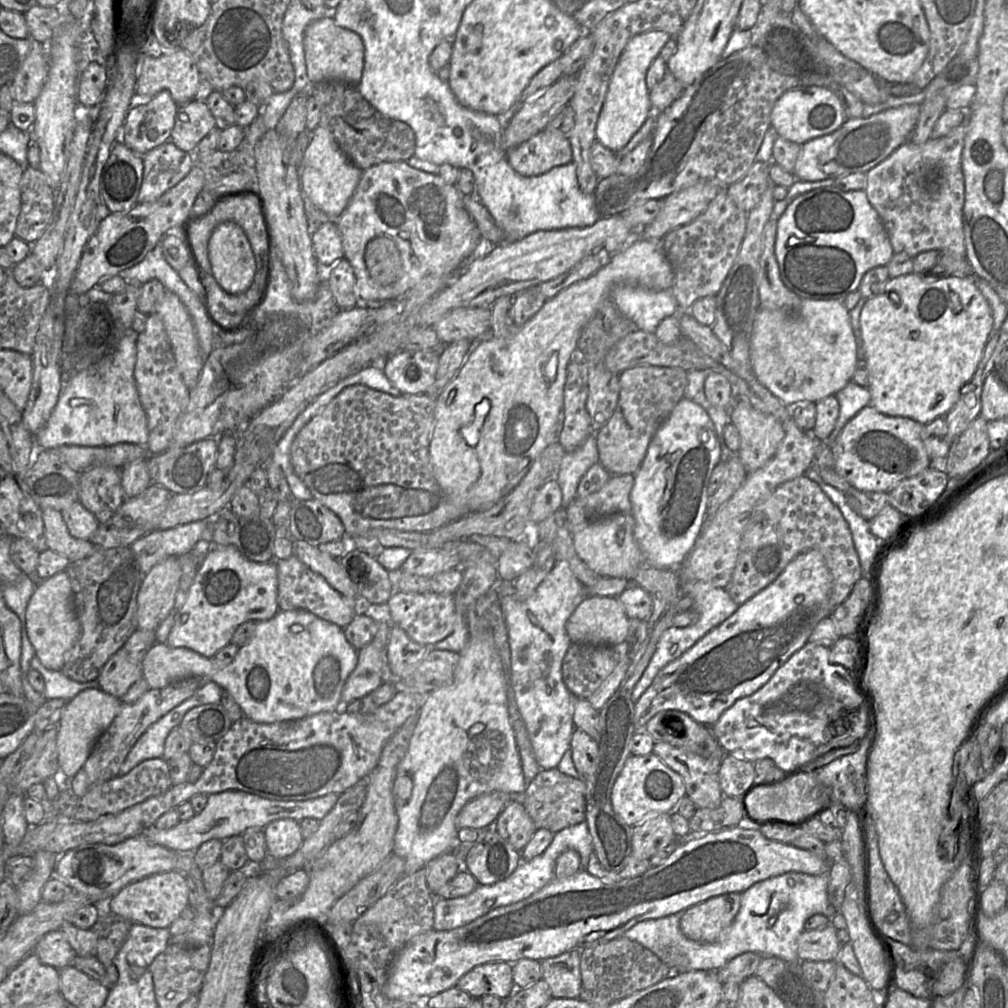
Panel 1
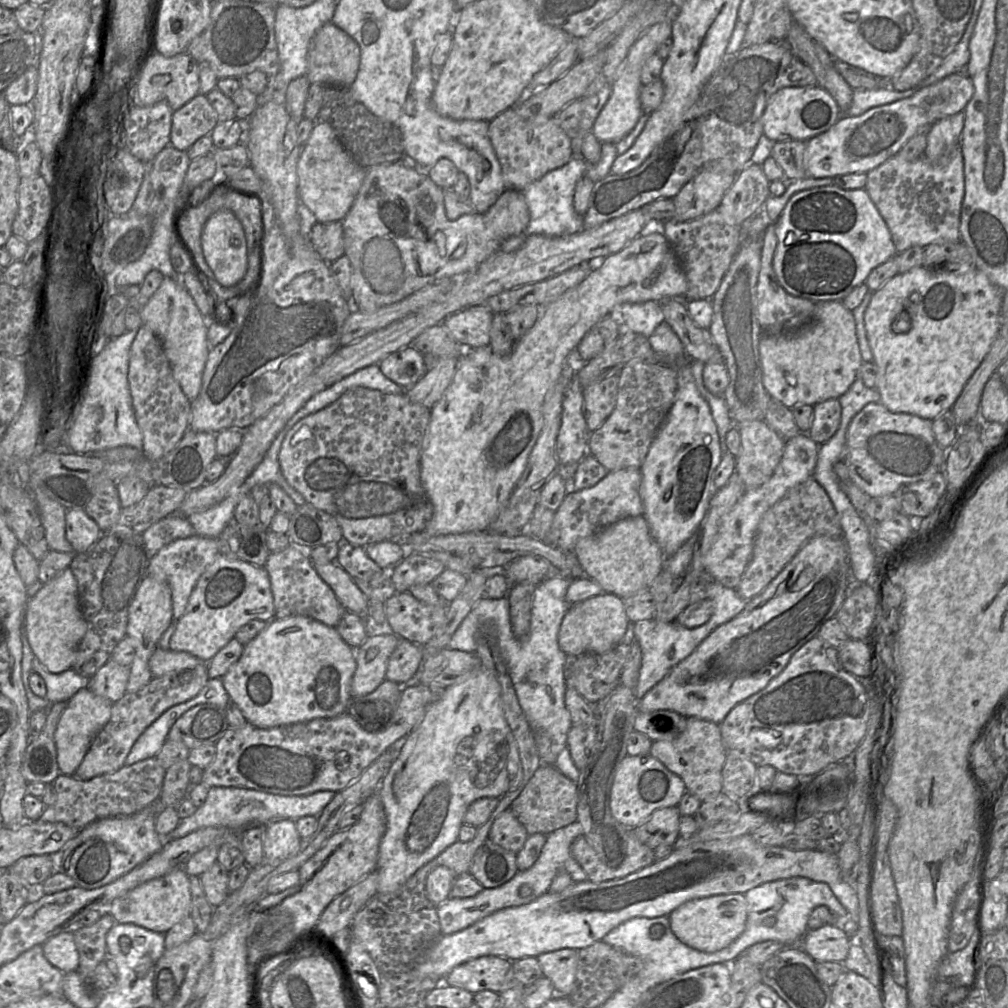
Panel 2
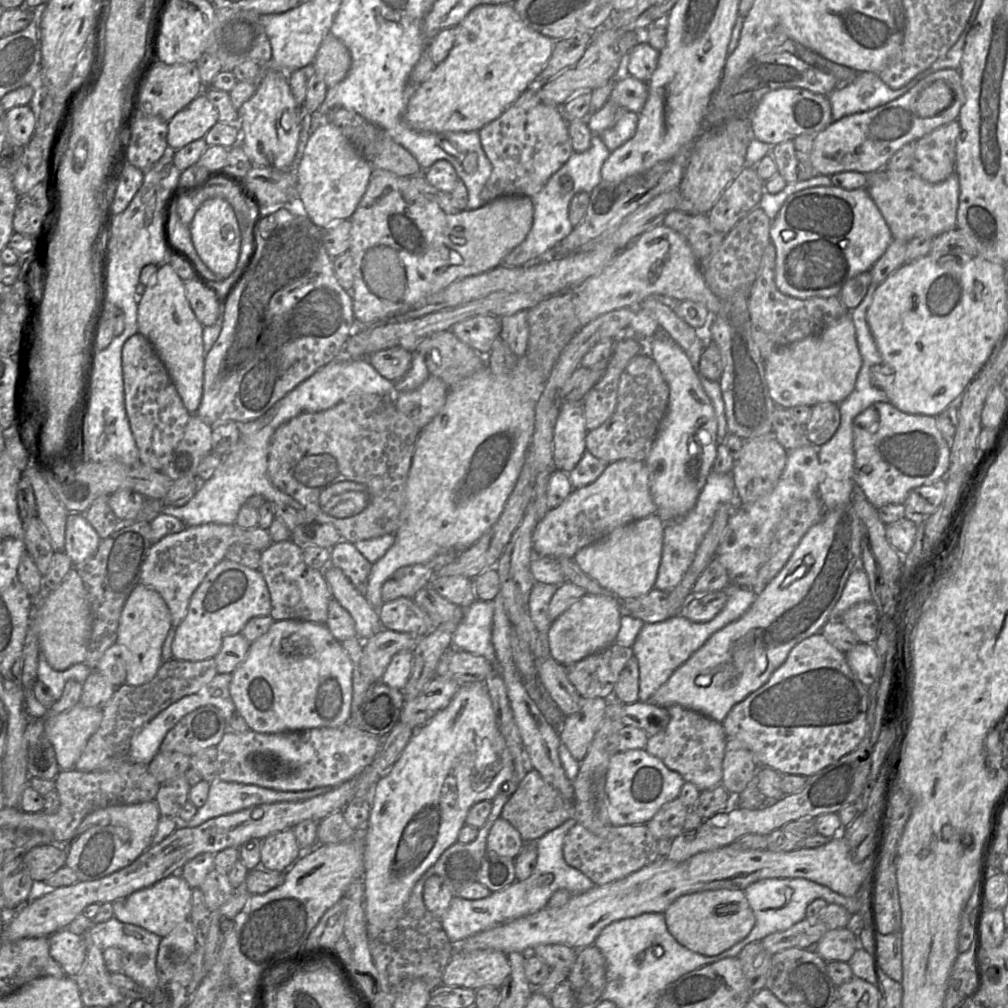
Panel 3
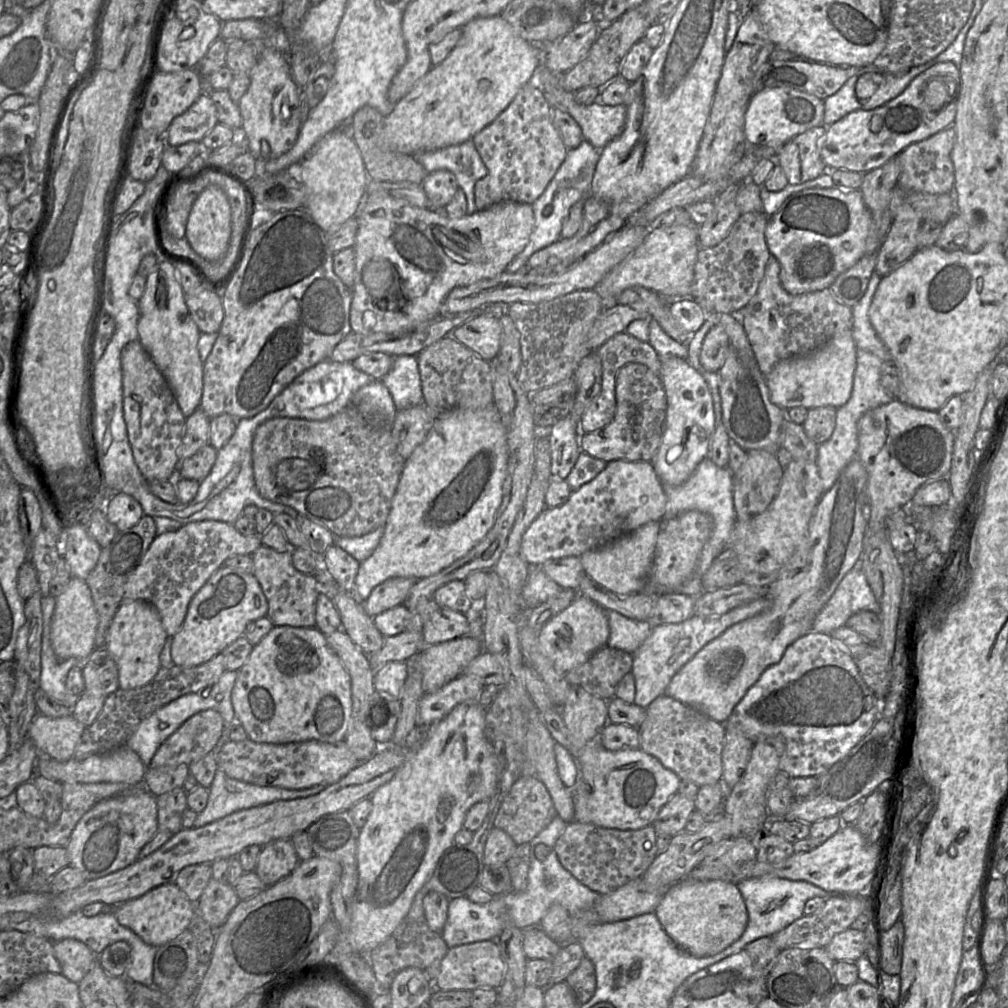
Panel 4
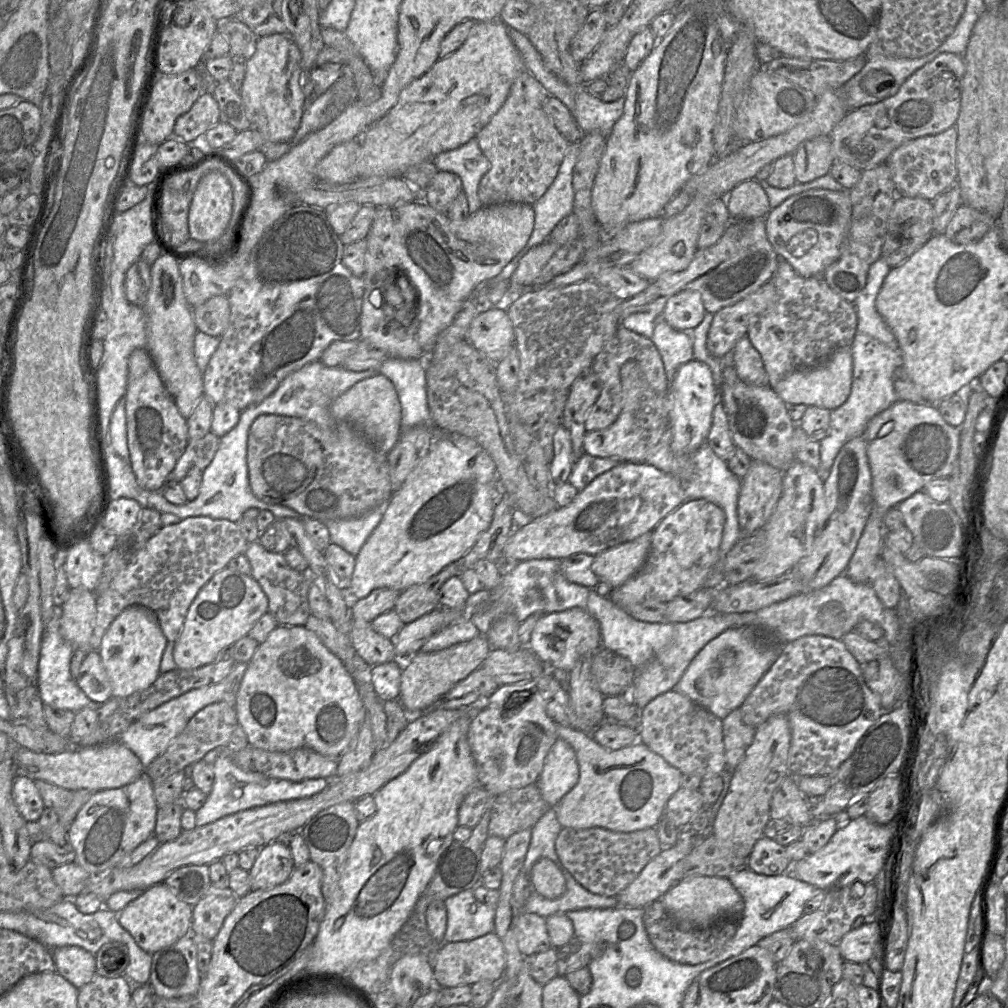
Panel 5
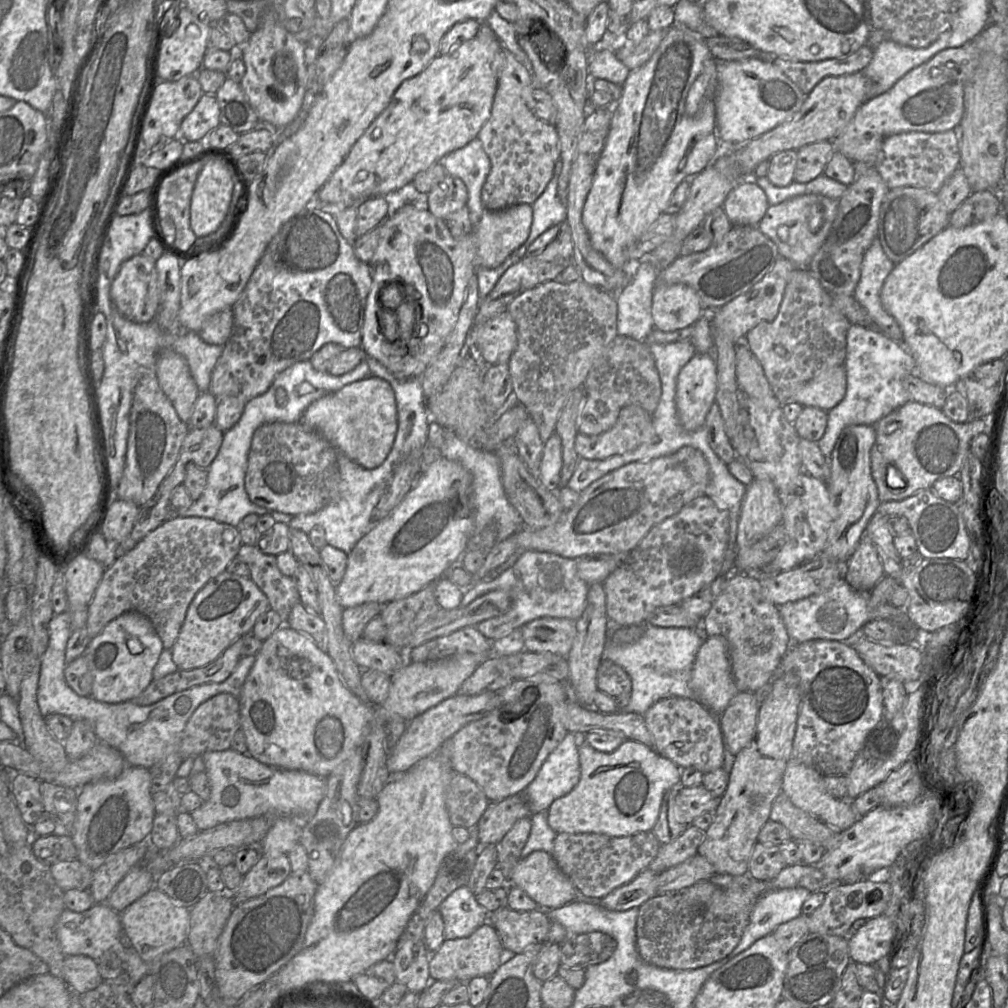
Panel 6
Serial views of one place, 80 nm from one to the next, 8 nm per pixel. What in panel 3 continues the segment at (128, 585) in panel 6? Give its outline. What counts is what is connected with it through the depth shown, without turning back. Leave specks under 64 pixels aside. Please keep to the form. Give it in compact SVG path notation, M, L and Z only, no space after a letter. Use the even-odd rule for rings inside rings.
M209 523L187 526L181 532L167 535L151 546L142 568L140 583L159 592L166 601L171 612L173 628L179 626L186 617L191 597L206 575L225 559L227 550L235 543L263 551L270 547L273 541L267 529L258 526L243 529L235 523Z

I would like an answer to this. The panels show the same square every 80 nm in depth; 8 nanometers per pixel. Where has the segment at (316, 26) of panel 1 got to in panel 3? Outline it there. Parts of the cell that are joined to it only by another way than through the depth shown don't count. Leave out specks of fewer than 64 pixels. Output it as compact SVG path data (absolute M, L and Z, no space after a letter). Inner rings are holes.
M331 33L320 45L312 63L315 74L323 77L327 88L345 79L351 67L351 55L347 47Z

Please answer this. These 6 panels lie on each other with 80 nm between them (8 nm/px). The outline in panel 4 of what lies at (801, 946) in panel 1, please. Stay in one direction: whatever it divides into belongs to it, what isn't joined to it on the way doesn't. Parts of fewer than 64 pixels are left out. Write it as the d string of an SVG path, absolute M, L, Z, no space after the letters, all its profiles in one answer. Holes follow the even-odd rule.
M848 928L836 934L825 949L835 961L855 962L865 954L864 931Z

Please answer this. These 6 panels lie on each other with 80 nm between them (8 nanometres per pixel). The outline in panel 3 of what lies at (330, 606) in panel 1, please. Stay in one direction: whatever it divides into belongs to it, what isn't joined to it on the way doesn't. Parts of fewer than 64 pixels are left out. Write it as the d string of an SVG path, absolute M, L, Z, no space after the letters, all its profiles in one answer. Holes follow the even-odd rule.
M290 539L273 543L261 552L260 572L262 573L271 597L271 614L273 621L301 620L325 624L328 606L331 601L331 588L323 571L308 566L302 554L302 548Z

